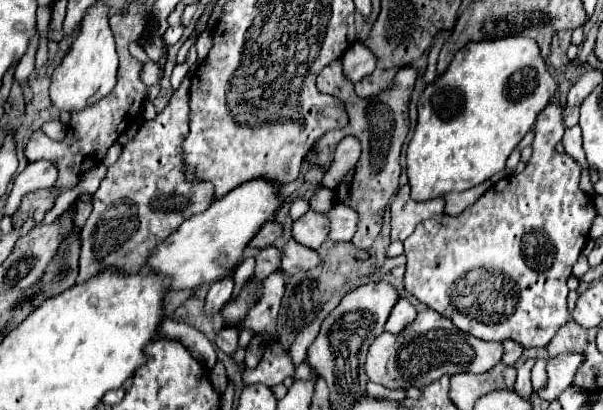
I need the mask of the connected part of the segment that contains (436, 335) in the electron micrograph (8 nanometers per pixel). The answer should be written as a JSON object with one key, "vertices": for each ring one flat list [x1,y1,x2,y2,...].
{"vertices":[[429,308,425,312,419,312,417,318,401,334,383,332,381,336,375,338,367,352,365,374,369,376,369,380,391,390,409,386,423,388,425,384,431,384,433,380,439,380,445,374,449,376,457,372,483,374,497,362,501,362,501,356,503,356,501,342,483,342,459,330,449,318]]}

